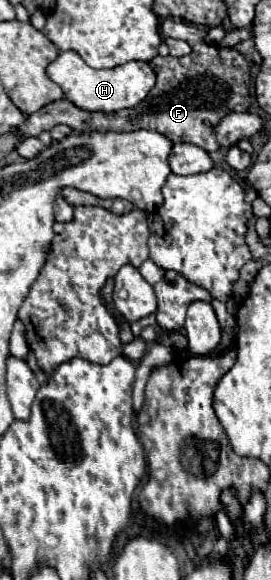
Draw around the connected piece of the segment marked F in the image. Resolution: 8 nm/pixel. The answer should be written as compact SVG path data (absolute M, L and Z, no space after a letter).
M171 18L161 22L163 36L185 40L193 52L185 58L173 58L173 56L157 56L149 62L153 72L157 74L157 84L147 94L145 100L141 100L133 108L125 108L119 112L87 112L71 104L69 100L61 98L55 102L45 104L39 112L27 116L27 122L21 126L19 132L27 136L39 136L43 130L51 130L57 124L67 124L75 132L87 134L87 132L133 132L133 130L155 130L163 136L167 136L171 142L175 140L187 140L207 152L219 150L215 144L215 124L227 114L227 112L247 112L251 104L251 74L249 74L249 62L243 54L239 54L235 48L221 48L215 44L207 44L205 32L187 22L175 22Z

